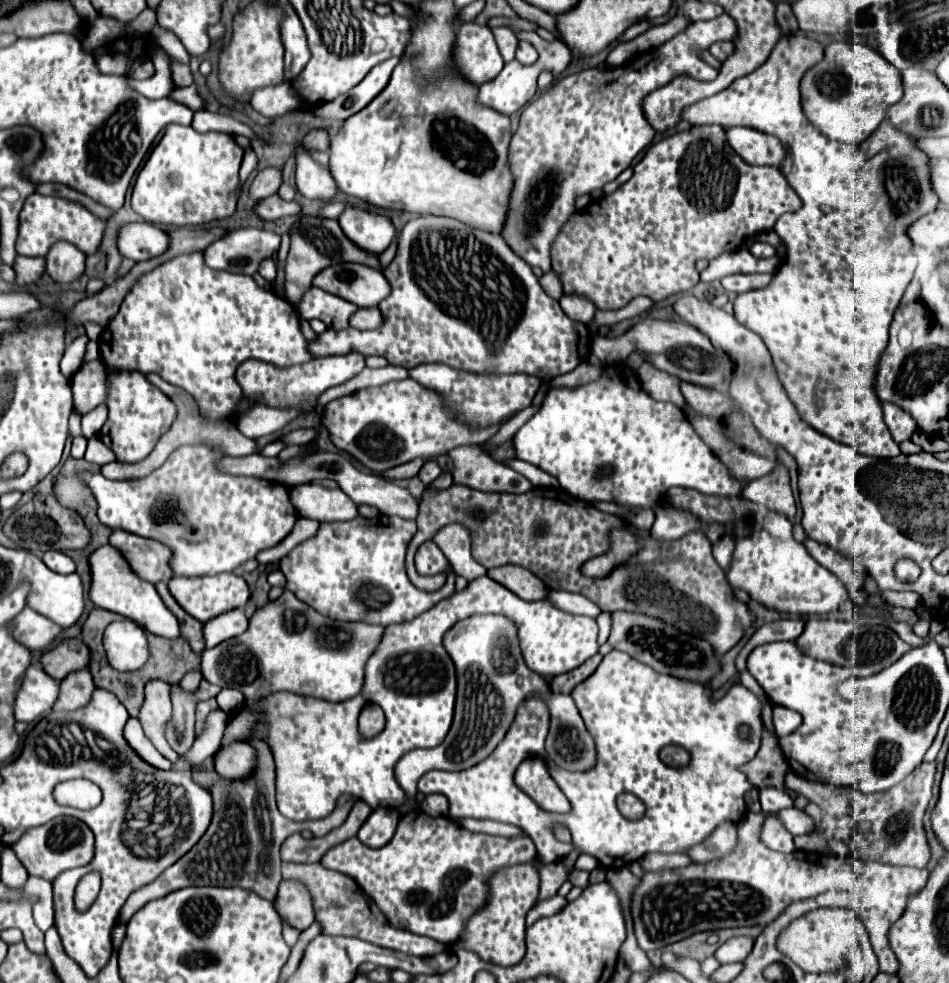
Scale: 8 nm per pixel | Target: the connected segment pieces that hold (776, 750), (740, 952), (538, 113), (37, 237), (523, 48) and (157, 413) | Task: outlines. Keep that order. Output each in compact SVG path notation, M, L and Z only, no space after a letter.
M764 729L762 747L760 747L756 759L746 763L744 767L740 767L740 771L744 771L748 775L748 781L756 789L780 787L782 791L788 791L788 787L784 787L784 773L788 771L788 763L780 751L778 737L772 735L768 729Z
M732 937L718 947L714 957L718 959L720 965L738 963L738 961L744 961L748 957L748 953L752 951L752 945L754 945L752 937Z
M724 13L724 15L720 15L720 17L716 17L716 19L710 19L710 21L692 23L686 31L678 33L676 37L672 37L670 41L666 41L664 45L660 45L658 49L650 49L650 51L638 53L636 57L632 57L632 59L628 61L626 67L616 67L616 69L606 69L606 71L600 71L600 69L584 69L584 71L580 71L580 73L568 73L568 75L556 79L550 89L546 89L546 91L540 93L536 99L532 99L532 101L524 107L522 117L520 117L520 127L518 127L518 131L514 133L512 143L510 143L510 165L512 165L512 173L514 173L514 189L512 189L510 211L508 211L508 219L506 219L506 225L504 225L504 231L502 231L504 235L502 235L502 237L504 237L504 241L512 247L512 251L514 251L516 255L520 255L520 257L522 257L526 263L530 263L532 267L540 267L544 273L548 273L548 271L550 271L550 245L552 245L552 241L556 239L560 227L566 223L566 219L568 219L570 213L574 211L574 201L576 201L576 197L578 197L578 195L584 195L584 193L592 193L594 189L602 189L608 181L616 179L626 167L630 167L632 159L634 159L646 145L652 143L656 131L654 131L654 129L650 127L650 123L644 119L644 113L642 113L642 99L644 99L648 93L652 93L654 89L662 87L664 83L670 83L672 79L676 79L676 77L680 77L680 75L688 75L688 77L698 79L698 81L712 81L712 79L716 79L718 71L712 69L708 63L704 63L704 61L696 55L696 49L708 49L708 47L710 47L712 43L716 43L716 41L730 41L730 39L734 39L734 37L736 37L736 23L734 23L734 19L732 19L730 15Z
M30 195L20 211L20 235L16 241L16 251L28 257L44 257L56 241L68 241L76 245L82 253L94 253L100 247L102 231L104 231L104 219L92 215L80 203Z
M520 41L520 43L518 43L518 49L516 49L516 59L518 59L520 63L524 63L524 65L532 65L532 63L536 63L536 59L538 59L538 51L536 51L530 43Z
M110 371L106 375L108 385L108 409L112 409L112 417L108 413L108 421L100 431L100 439L116 453L116 459L122 463L138 463L142 461L158 443L160 435L168 431L168 427L176 419L176 405L152 383L148 383L146 375L140 371Z

